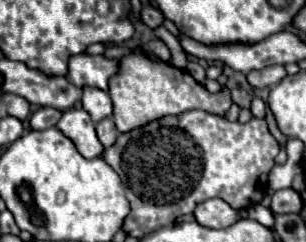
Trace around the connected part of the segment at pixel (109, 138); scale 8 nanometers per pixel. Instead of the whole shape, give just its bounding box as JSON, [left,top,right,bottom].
[97,118,119,148]

